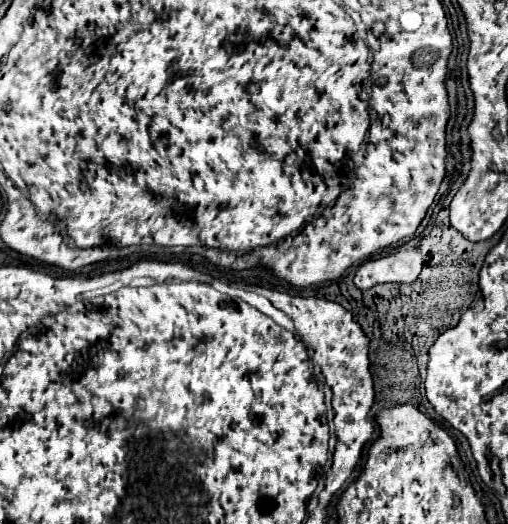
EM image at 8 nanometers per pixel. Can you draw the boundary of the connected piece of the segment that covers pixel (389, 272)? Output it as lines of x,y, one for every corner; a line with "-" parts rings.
415,249
413,251
399,251
389,257
365,261
359,267
353,283
359,289
371,289
373,285
389,283
389,281
411,283
421,273
421,267
423,267
423,259

